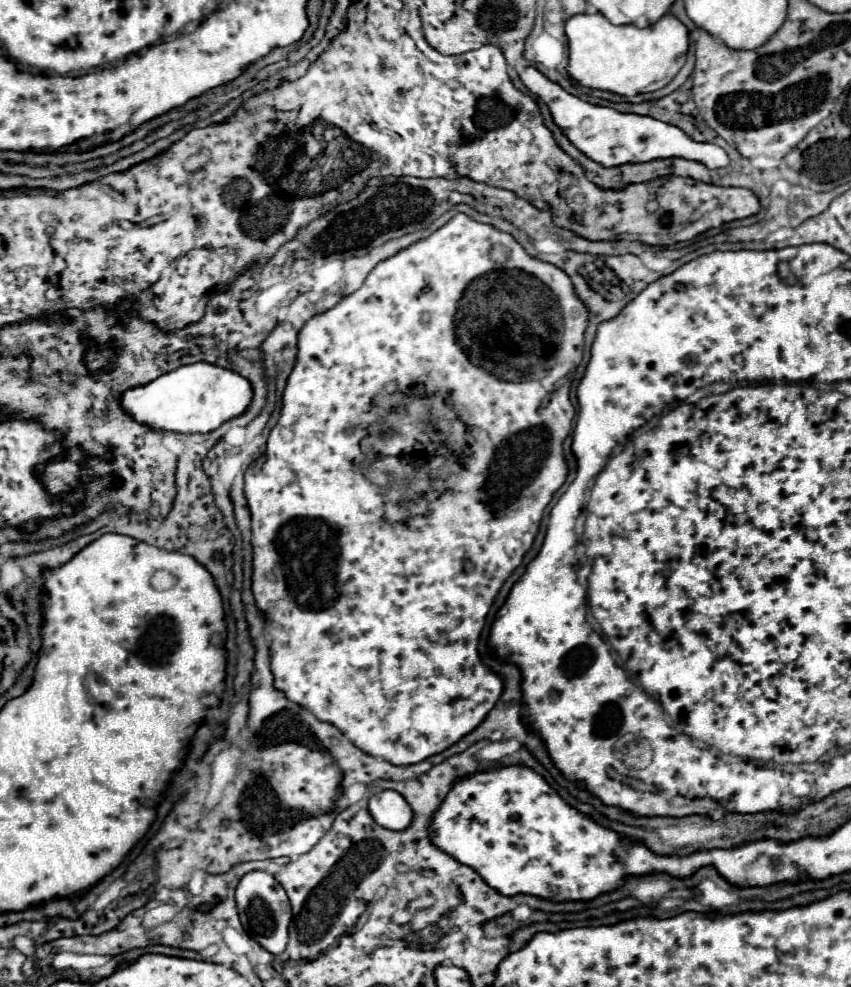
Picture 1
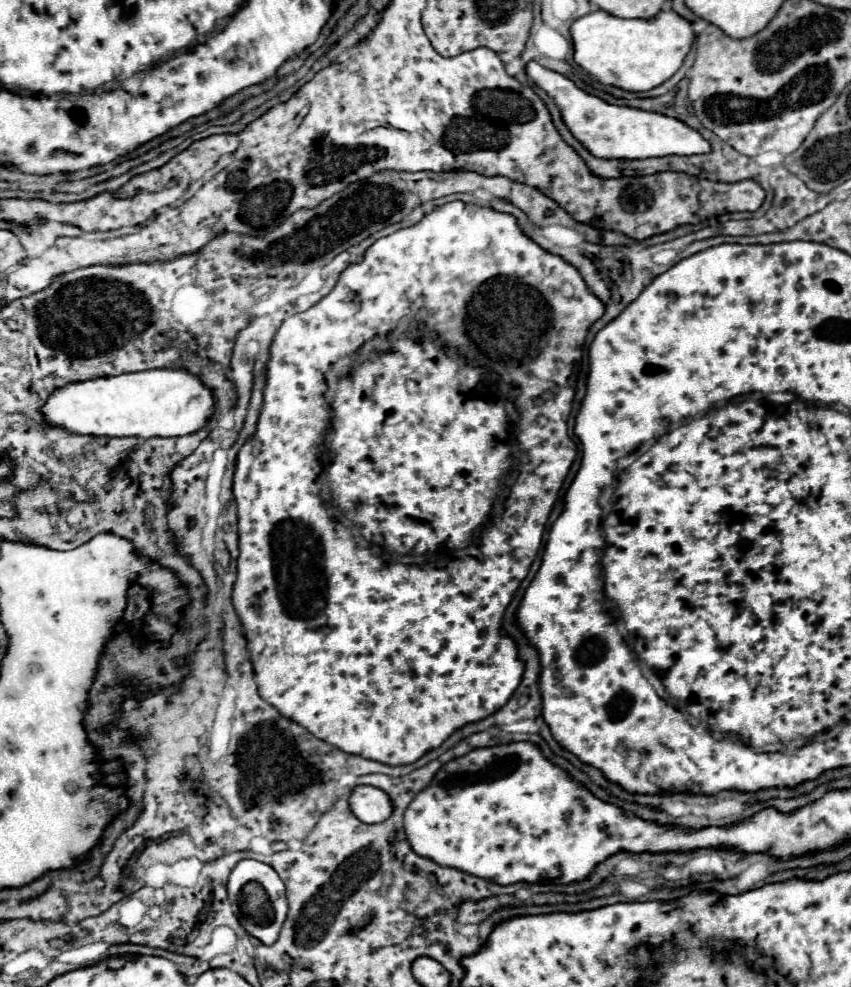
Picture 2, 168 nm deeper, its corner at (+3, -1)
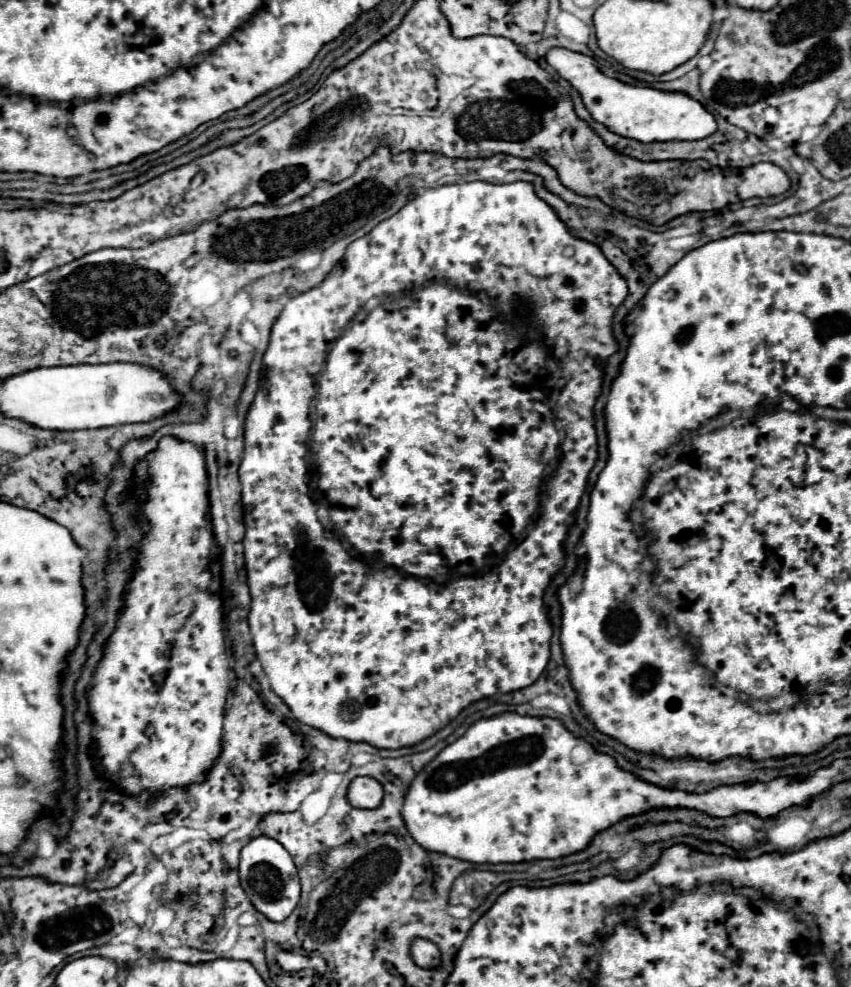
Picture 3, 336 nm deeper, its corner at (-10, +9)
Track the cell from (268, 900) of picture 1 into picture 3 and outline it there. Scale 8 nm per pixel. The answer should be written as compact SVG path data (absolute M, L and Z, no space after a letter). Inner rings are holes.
M257 836L243 846L239 862L239 878L241 878L241 888L249 896L251 904L273 922L285 920L299 902L301 886L293 858L277 840L269 836Z

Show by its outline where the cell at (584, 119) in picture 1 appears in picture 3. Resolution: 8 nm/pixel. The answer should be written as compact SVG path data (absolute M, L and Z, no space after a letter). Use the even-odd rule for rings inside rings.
M551 48L547 52L547 64L557 70L557 74L579 90L585 108L593 118L605 124L615 134L633 138L639 142L667 142L667 140L701 140L717 130L715 118L703 108L701 102L687 94L663 92L649 86L629 86L615 78L605 76L593 56L585 56L567 48Z

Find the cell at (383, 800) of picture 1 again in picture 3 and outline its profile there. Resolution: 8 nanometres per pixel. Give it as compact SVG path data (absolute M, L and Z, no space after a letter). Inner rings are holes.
M355 778L349 784L347 800L353 808L377 808L383 800L383 786L375 778Z

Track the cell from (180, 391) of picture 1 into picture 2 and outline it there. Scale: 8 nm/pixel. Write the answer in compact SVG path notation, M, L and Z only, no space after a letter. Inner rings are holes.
M162 368L68 384L48 398L42 412L52 426L62 426L74 434L154 438L198 432L214 414L214 406L216 394L200 376L186 368Z

